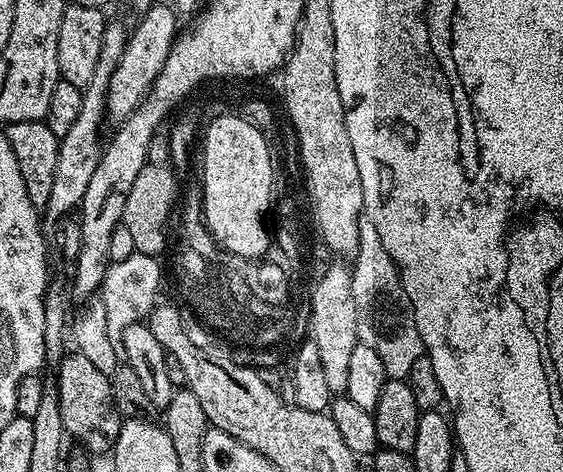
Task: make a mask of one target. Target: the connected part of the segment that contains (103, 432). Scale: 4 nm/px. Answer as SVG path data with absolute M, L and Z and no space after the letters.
M78 351L69 352L58 366L60 382L54 385L54 392L58 395L58 403L62 411L62 423L65 434L80 444L85 445L92 453L111 454L118 439L121 415L116 409L112 382L109 374L98 371L86 355Z

